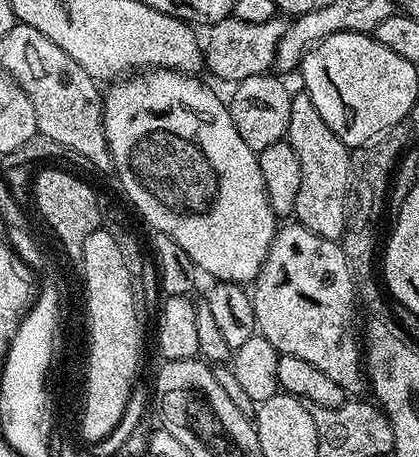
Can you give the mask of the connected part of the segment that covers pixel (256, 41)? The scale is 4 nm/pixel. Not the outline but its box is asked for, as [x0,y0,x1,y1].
[201,17,287,85]

